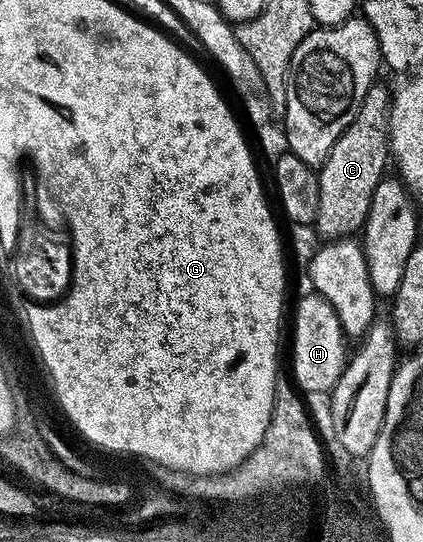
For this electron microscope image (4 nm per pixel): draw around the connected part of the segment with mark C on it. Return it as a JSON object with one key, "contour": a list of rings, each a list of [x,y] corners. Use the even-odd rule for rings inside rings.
{"contour":[[[381,85],[370,87],[352,125],[348,125],[348,129],[340,133],[336,145],[332,145],[330,156],[318,171],[320,203],[313,226],[318,227],[323,240],[337,241],[353,236],[366,225],[368,209],[372,205],[372,193],[387,174],[388,110],[391,98],[391,92],[386,92]]]}

